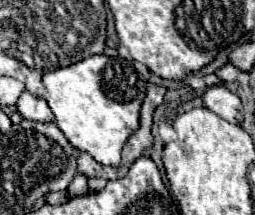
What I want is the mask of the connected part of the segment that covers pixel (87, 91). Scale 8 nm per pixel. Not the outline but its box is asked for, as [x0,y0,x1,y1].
[42,54,146,166]

